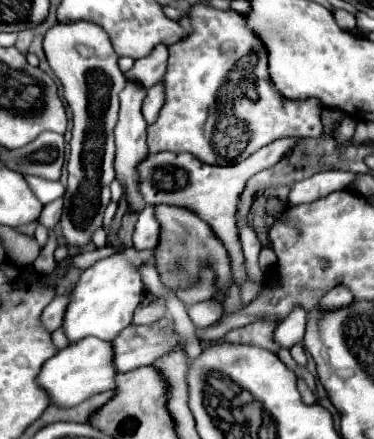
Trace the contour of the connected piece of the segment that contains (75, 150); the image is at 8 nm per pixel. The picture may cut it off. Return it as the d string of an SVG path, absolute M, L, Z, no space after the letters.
M70 22L54 24L44 36L44 54L60 80L64 98L72 110L72 140L68 158L68 186L64 194L62 234L72 246L86 246L96 228L102 226L104 210L110 202L110 182L114 180L114 126L118 122L118 94L126 78L118 68L118 56L110 38L98 24Z

